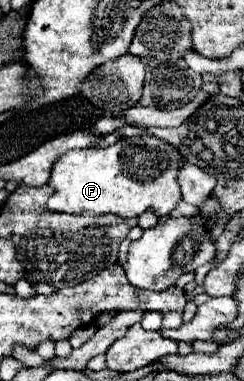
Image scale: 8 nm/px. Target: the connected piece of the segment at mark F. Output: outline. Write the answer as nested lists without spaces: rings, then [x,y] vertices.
[[[155,136],[121,138],[105,150],[71,150],[53,164],[49,186],[53,194],[47,202],[51,212],[67,214],[117,214],[123,218],[141,216],[145,210],[155,210],[157,216],[167,216],[181,200],[177,184],[179,150]]]

